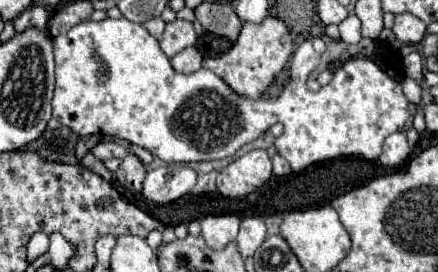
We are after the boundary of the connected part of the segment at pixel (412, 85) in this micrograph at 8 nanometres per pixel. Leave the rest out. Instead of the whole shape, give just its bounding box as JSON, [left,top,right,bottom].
[401,77,421,103]

